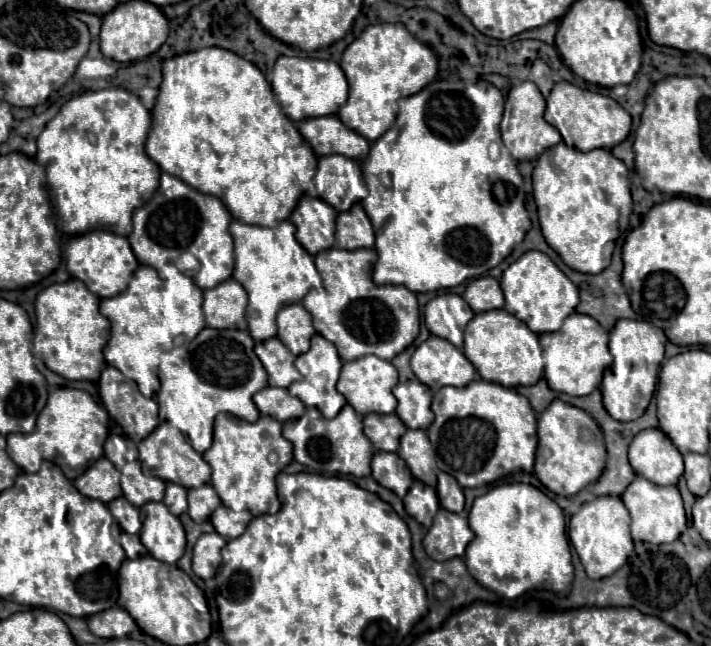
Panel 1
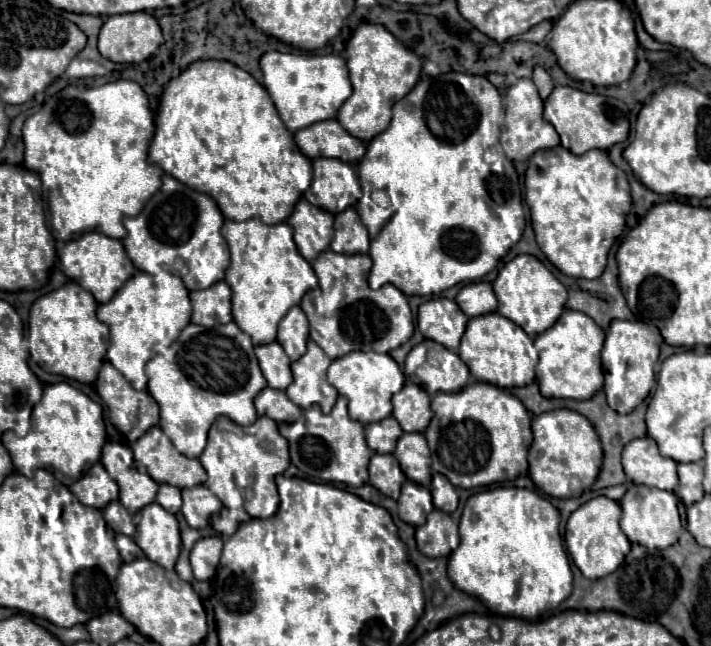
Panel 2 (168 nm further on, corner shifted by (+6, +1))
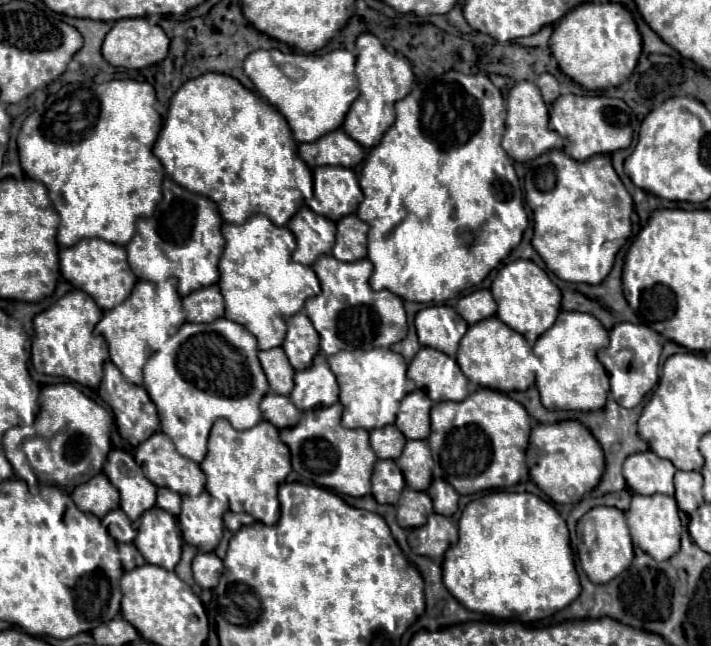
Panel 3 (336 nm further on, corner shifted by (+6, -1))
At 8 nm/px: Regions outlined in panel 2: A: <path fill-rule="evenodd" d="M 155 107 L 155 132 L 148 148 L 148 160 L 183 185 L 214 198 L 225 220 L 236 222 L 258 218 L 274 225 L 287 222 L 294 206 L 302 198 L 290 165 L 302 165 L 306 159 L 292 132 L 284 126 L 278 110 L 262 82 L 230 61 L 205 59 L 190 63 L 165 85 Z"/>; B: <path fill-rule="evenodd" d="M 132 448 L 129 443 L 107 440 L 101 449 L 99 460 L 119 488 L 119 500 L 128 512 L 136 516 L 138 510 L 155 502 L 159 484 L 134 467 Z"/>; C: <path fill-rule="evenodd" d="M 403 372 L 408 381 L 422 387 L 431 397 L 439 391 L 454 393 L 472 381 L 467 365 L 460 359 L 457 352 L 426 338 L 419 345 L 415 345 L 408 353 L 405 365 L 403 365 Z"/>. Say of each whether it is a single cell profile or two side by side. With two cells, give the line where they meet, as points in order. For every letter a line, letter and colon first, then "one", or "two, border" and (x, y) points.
A: one
B: one
C: one

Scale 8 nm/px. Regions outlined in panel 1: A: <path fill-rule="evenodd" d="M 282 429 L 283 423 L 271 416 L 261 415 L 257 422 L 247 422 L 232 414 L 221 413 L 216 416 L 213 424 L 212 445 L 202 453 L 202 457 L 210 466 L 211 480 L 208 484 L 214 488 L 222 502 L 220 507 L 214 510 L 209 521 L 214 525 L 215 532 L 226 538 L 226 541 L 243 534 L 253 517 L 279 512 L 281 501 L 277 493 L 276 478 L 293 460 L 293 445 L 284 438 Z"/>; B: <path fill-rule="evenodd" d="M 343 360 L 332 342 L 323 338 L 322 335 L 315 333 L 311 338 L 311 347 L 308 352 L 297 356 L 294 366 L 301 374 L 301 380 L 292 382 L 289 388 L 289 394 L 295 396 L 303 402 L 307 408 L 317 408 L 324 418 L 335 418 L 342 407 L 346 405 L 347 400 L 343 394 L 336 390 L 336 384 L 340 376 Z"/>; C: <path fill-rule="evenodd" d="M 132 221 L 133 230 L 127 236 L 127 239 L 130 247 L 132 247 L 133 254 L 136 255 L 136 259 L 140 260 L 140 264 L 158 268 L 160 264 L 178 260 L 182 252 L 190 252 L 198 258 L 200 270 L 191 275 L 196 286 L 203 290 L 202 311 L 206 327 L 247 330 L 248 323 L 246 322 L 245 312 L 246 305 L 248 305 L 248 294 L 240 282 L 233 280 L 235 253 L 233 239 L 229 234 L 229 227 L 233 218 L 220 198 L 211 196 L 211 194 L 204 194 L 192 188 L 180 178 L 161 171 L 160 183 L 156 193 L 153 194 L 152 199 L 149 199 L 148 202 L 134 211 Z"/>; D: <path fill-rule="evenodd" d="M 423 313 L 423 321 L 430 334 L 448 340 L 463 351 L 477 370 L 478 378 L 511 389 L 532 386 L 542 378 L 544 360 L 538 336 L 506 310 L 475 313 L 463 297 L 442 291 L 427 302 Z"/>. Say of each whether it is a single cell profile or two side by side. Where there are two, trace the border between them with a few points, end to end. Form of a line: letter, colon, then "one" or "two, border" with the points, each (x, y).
A: two, border (220, 505), (225, 505), (235, 511), (245, 509), (253, 516)
B: one
C: two, border (232, 278), (229, 277), (203, 290)
D: two, border (475, 313), (463, 329), (463, 350)

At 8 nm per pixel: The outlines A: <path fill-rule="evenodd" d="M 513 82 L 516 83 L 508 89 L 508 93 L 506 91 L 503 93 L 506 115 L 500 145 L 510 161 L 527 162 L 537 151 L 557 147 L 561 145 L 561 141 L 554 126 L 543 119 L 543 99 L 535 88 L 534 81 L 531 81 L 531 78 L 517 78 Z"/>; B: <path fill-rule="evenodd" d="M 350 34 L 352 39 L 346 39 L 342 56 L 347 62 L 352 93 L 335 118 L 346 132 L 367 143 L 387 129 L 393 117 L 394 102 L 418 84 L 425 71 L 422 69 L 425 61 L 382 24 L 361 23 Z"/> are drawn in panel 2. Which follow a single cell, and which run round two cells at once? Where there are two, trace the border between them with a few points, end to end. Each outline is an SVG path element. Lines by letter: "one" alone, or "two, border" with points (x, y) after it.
A: one
B: one

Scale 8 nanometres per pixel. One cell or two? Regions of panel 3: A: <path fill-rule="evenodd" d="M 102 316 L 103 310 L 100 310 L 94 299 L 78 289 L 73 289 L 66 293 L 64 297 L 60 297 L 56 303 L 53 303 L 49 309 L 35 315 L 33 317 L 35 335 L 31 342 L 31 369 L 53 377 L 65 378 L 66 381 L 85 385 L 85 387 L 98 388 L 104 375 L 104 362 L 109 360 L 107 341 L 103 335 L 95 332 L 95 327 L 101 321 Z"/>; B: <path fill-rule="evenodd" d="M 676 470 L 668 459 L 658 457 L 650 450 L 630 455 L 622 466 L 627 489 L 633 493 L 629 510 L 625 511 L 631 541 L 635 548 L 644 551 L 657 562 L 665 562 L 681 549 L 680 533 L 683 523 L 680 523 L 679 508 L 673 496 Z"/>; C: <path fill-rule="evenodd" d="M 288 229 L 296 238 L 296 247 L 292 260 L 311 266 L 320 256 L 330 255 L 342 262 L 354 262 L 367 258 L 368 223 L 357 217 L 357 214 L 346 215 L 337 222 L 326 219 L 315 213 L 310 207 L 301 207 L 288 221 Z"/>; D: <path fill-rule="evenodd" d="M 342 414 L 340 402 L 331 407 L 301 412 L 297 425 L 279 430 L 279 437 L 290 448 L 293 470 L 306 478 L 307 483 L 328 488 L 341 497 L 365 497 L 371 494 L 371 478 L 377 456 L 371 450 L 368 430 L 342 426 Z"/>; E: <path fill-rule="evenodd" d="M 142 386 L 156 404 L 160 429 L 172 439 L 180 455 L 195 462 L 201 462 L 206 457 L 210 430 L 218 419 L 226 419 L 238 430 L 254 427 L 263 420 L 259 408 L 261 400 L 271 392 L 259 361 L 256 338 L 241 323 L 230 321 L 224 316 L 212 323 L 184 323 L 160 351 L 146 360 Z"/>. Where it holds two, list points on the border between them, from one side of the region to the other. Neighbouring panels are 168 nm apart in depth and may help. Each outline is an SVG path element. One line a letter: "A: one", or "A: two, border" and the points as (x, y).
A: one
B: two, border (633, 494), (648, 495), (662, 493), (672, 496)
C: two, border (337, 222), (335, 239), (331, 248), (332, 253)
D: one
E: one

